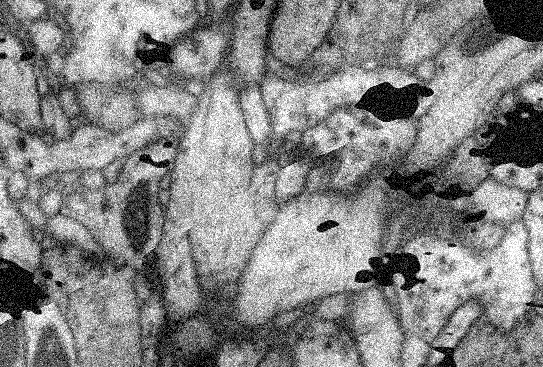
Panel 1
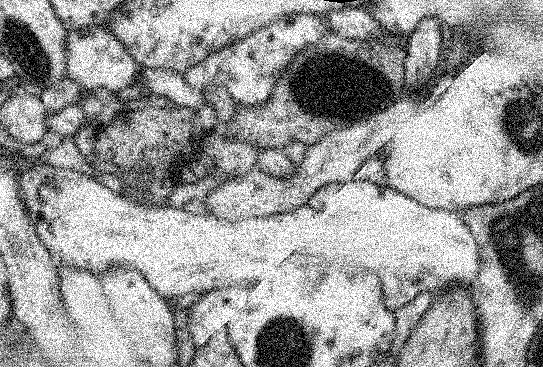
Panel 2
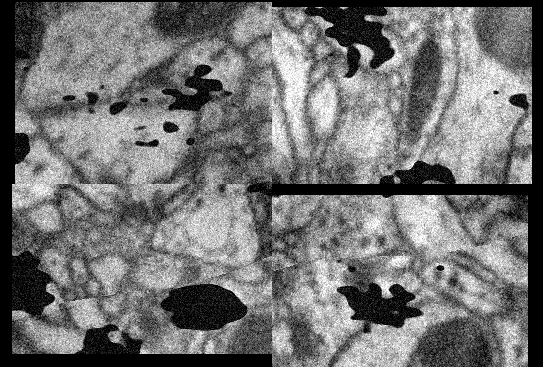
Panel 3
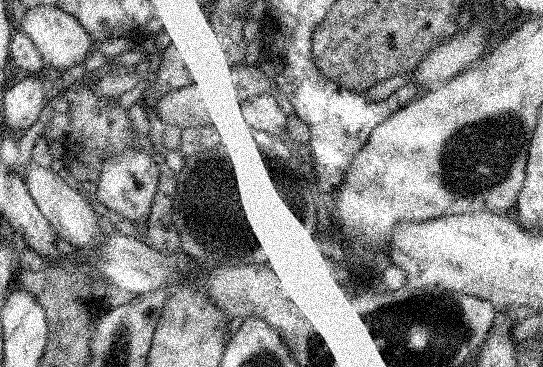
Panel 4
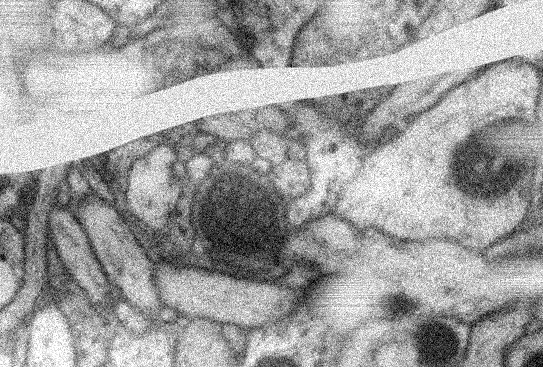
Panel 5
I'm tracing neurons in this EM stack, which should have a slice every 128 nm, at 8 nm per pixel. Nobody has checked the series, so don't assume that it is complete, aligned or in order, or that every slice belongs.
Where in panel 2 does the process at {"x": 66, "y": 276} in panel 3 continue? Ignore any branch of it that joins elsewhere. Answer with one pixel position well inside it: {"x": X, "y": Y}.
{"x": 22, "y": 116}

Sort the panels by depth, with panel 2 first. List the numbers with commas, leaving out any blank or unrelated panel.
2, 5, 4, 3, 1

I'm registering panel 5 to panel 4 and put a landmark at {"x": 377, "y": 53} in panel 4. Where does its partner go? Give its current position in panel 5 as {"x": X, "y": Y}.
{"x": 364, "y": 45}

